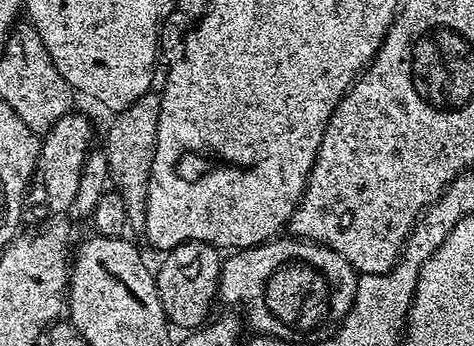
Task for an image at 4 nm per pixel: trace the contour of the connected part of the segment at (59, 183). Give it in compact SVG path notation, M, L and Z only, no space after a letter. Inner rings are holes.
M65 114L64 118L57 120L43 136L37 166L29 180L29 189L25 191L28 217L30 214L33 218L49 220L73 210L75 192L79 192L79 176L83 172L83 164L89 151L95 146L90 122L76 114Z

